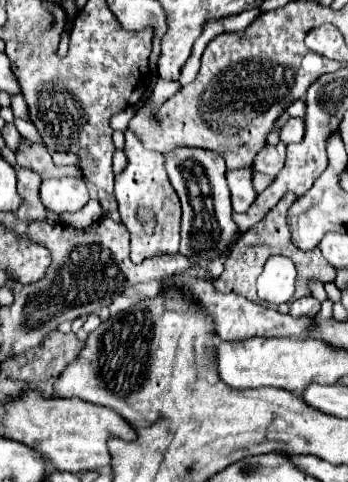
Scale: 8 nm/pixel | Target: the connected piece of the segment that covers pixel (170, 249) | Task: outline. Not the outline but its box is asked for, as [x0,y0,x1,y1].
[115,129,181,263]

